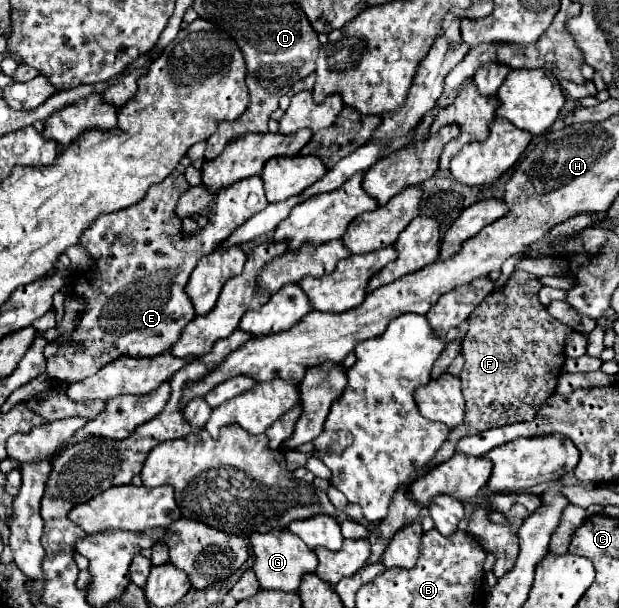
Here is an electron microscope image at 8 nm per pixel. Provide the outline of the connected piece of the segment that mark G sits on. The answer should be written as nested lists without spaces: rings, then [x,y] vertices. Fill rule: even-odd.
[[[287,528],[285,530],[269,530],[265,534],[253,534],[251,536],[251,550],[255,556],[253,572],[255,572],[261,588],[295,592],[301,584],[301,578],[307,572],[315,572],[315,568],[317,568],[315,552],[301,538],[291,534]]]

